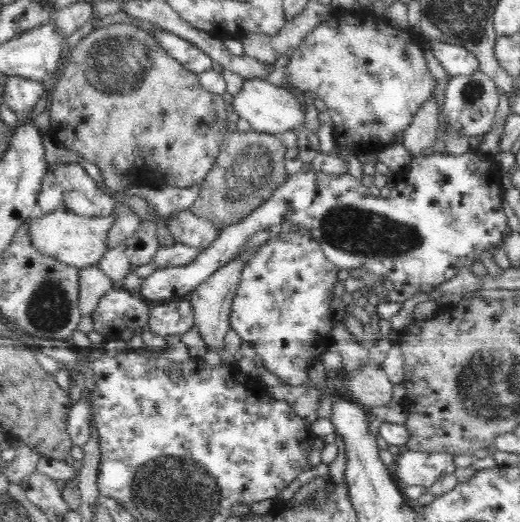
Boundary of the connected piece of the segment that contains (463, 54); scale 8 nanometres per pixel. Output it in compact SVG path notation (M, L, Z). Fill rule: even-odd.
M432 41L431 51L450 76L473 75L479 69L477 56L460 45Z

